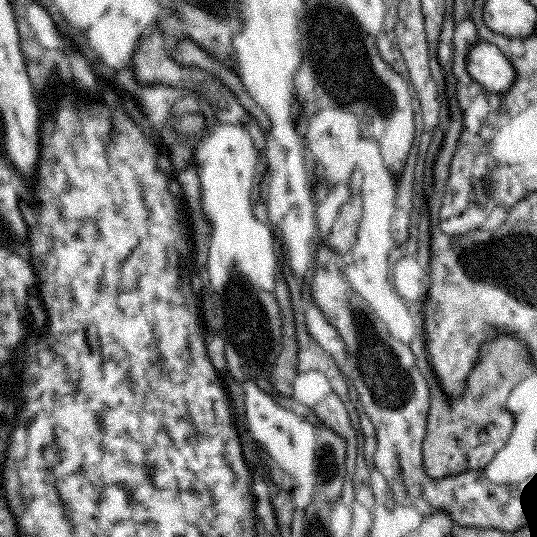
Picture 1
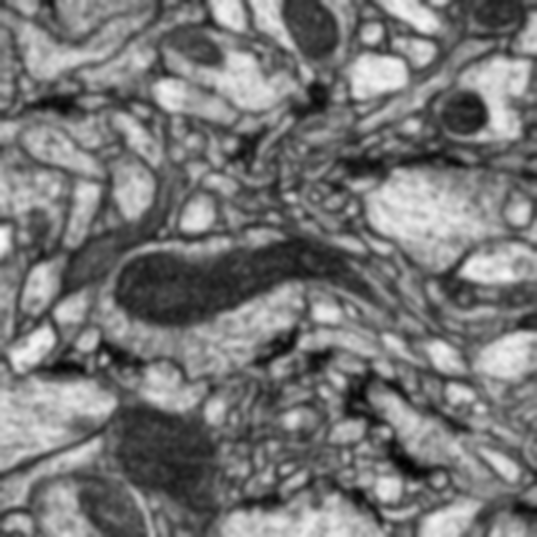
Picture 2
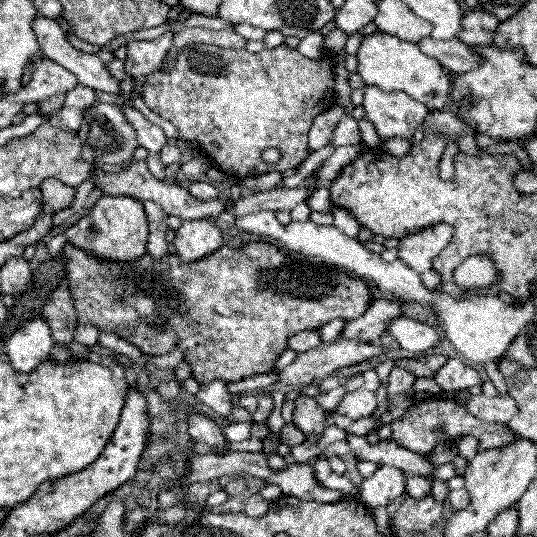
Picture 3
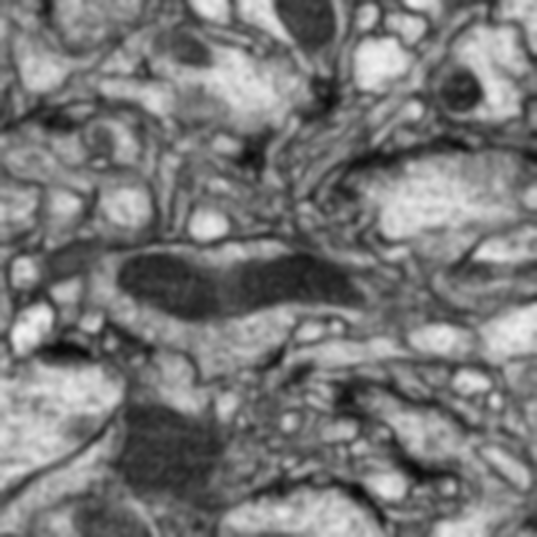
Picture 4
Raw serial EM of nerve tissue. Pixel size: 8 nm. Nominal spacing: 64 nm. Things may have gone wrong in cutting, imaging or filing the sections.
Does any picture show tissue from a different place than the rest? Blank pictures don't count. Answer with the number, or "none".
1

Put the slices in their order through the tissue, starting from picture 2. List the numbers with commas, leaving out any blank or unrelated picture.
2, 4, 3

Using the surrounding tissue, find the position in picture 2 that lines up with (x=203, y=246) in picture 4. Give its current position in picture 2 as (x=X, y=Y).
(x=191, y=242)

